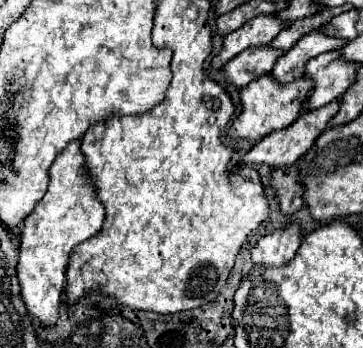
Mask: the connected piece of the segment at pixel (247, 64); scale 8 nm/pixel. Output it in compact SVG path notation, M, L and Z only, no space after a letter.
M268 45L250 47L248 51L242 51L234 59L230 59L222 67L222 75L224 75L226 83L242 89L250 81L254 81L256 77L270 73L280 55L282 55L282 51L276 51L276 49L268 47Z

